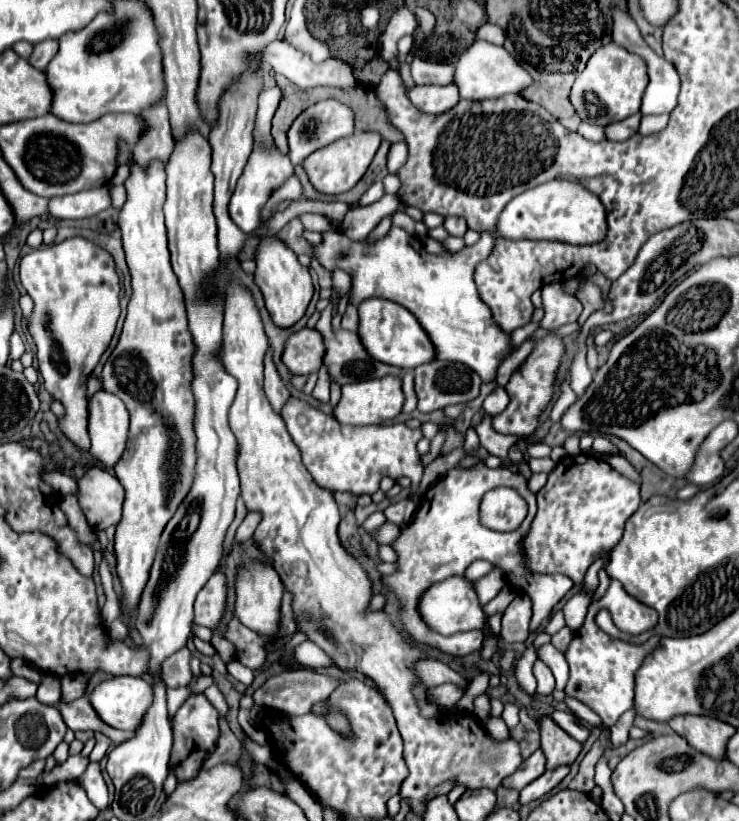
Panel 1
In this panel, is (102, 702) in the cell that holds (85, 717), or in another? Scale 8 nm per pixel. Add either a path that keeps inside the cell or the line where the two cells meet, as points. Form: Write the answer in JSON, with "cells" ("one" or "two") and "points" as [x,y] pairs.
{"cells":"two","points":[[89,698],[90,705],[96,711],[96,715],[103,719],[106,725],[117,730],[133,732]]}

